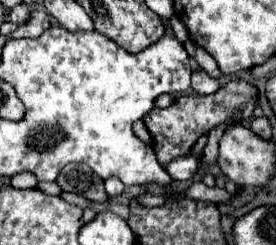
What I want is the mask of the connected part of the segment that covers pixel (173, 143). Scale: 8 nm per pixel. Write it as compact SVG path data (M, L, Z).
M231 80L225 86L221 86L215 94L209 96L179 96L173 100L169 108L155 108L151 110L143 122L147 124L151 136L153 136L153 150L157 154L157 160L161 164L171 162L177 156L189 154L191 146L197 142L199 136L209 134L211 128L219 124L229 124L229 120L249 120L255 108L255 94L257 88L251 82L245 80Z

